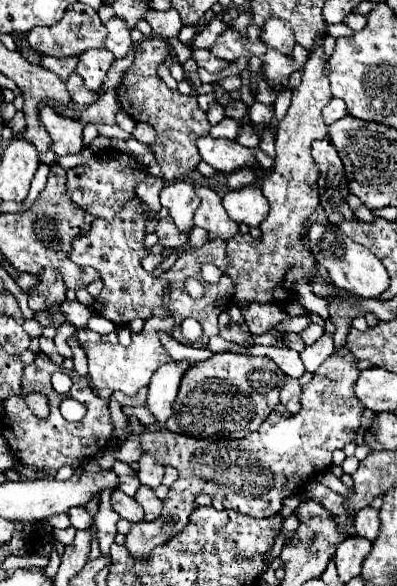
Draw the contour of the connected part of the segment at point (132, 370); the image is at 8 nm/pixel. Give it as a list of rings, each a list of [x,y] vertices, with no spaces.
[[[148,318],[144,324],[144,330],[140,334],[132,336],[132,344],[130,346],[122,346],[122,344],[108,344],[108,342],[98,342],[98,344],[80,344],[88,356],[88,368],[90,368],[90,382],[96,388],[110,388],[110,390],[120,390],[128,396],[138,394],[140,388],[150,384],[152,374],[156,372],[156,368],[160,368],[162,364],[170,364],[174,362],[170,358],[170,354],[166,352],[166,348],[160,344],[158,338],[158,330],[166,330],[168,334],[174,328],[174,320],[172,318]]]

